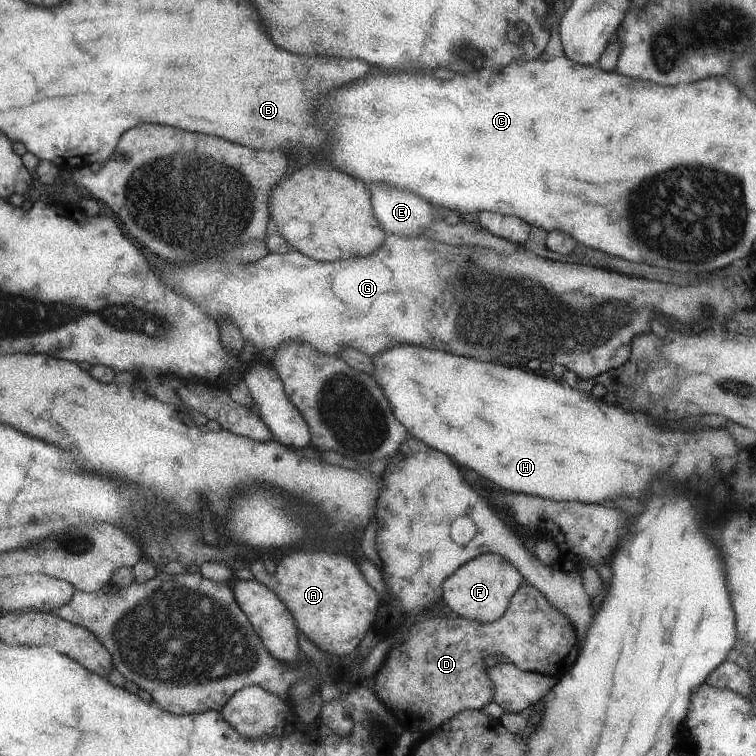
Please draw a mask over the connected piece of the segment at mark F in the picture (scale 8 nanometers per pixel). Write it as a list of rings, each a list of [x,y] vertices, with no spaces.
[[[485,553],[461,565],[442,584],[445,606],[459,618],[475,622],[493,622],[508,609],[513,593],[523,584],[524,577],[512,563],[499,554]]]

